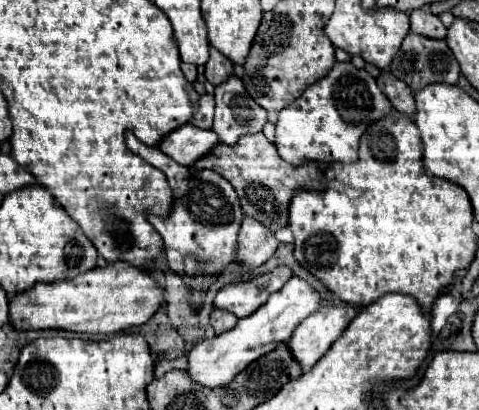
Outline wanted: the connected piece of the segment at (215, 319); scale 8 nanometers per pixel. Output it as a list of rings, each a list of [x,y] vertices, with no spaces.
[[[214,309],[210,313],[210,325],[214,327],[216,333],[224,333],[224,331],[232,329],[236,323],[238,323],[238,319],[232,313],[224,311],[224,309]]]

